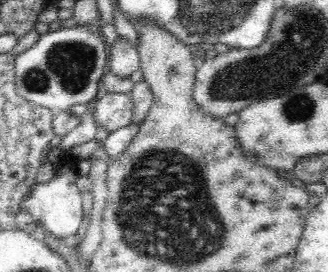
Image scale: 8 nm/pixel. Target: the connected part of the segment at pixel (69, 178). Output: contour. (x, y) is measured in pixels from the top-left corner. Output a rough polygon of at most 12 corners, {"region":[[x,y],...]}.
{"region":[[71,161],[19,203],[57,239],[79,233],[83,211]]}

